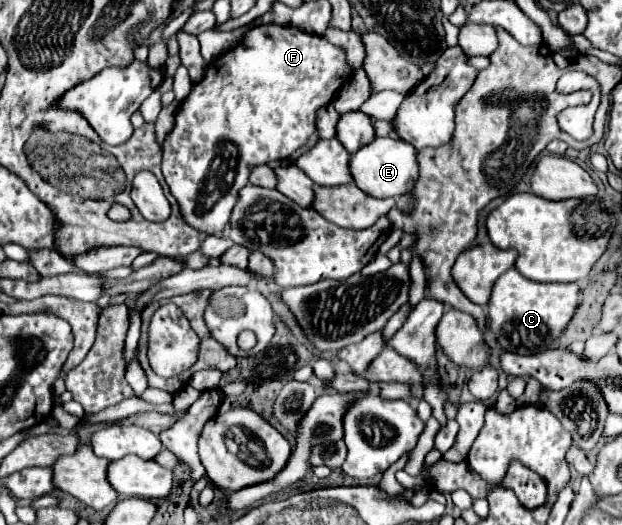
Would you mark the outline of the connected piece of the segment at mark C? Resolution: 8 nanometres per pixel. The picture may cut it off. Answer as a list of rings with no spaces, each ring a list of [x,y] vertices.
[[[509,269],[493,285],[489,299],[489,329],[503,351],[533,355],[551,345],[569,325],[577,309],[577,299],[577,283],[535,283],[525,279],[519,271]]]

